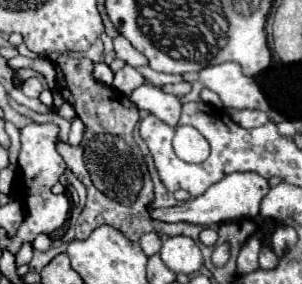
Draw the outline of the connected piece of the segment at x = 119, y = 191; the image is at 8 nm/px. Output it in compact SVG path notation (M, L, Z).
M60 54L60 58L54 62L56 66L56 88L62 94L62 98L74 106L78 118L84 122L84 138L78 146L64 144L58 140L58 152L64 158L66 166L72 170L72 174L86 186L86 206L76 222L76 238L84 240L90 236L90 232L102 224L110 224L124 232L130 240L138 240L144 232L158 232L166 236L190 236L198 242L198 234L202 226L188 224L188 222L160 222L152 220L148 216L150 196L154 196L154 186L146 178L148 166L142 158L142 166L136 160L136 142L134 142L134 126L138 122L138 108L130 102L128 96L112 90L110 86L104 86L100 82L92 80L92 62L88 58L72 58L68 54Z

